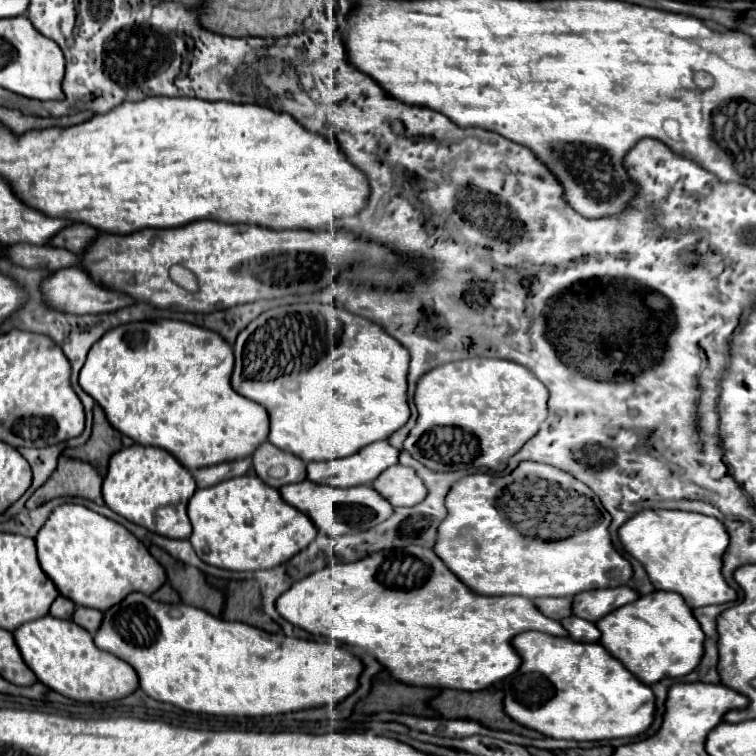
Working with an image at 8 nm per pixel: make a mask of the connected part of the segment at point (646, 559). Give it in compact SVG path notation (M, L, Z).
M646 510L630 518L618 534L626 552L644 564L656 590L682 594L690 608L726 604L738 598L722 576L722 556L730 542L722 520L698 512Z

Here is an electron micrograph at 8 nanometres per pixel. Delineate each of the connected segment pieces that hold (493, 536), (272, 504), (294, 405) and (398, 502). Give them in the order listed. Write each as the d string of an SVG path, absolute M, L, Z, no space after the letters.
M522 462L508 476L464 476L448 492L446 508L448 518L440 524L434 552L470 590L478 594L518 594L528 598L576 596L584 590L624 586L634 574L630 562L612 546L608 532L612 516L604 510L600 498L584 482L550 464Z
M238 476L216 486L196 490L188 502L192 522L190 544L198 558L224 570L264 570L288 562L314 538L316 528L306 514L288 506L280 492L258 476Z
M306 302L306 304L290 304L290 306L278 306L278 308L270 308L266 312L262 312L256 320L252 320L236 338L234 344L234 356L236 356L236 364L234 364L234 372L232 372L232 388L262 404L270 416L270 432L268 432L268 440L278 446L284 452L296 454L300 460L304 462L312 462L312 460L336 460L336 458L344 458L350 456L354 452L358 452L360 448L378 442L378 440L388 440L396 430L400 430L408 418L410 418L410 408L406 402L406 376L408 376L408 362L410 362L410 354L408 350L390 334L386 334L378 324L352 316L346 310L332 306L332 304L318 304L318 302Z
M396 464L388 468L372 484L392 506L416 506L428 494L424 482L408 466Z

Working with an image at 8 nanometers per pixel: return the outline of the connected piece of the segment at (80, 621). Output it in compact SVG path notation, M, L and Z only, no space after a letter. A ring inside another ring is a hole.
M78 606L72 620L74 620L78 626L86 628L90 634L96 634L98 628L100 628L100 624L102 624L102 618L104 618L104 614L102 614L100 610L92 610L92 608L82 608L82 606Z

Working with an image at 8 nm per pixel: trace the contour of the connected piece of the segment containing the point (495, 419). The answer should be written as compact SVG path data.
M468 358L444 364L430 370L420 378L414 404L418 408L418 422L404 442L404 450L412 454L426 468L436 472L472 472L476 468L490 468L502 472L508 466L508 458L514 456L546 420L546 386L524 366L510 360L496 358Z

